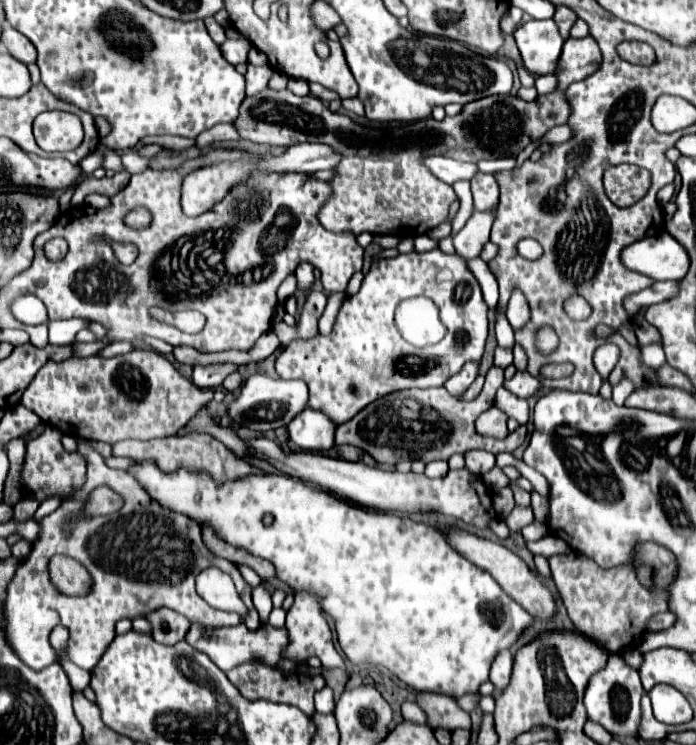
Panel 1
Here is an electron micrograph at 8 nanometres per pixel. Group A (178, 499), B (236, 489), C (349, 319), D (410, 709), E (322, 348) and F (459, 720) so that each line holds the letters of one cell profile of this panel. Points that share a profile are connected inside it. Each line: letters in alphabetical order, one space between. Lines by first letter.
A B
C E
D
F

